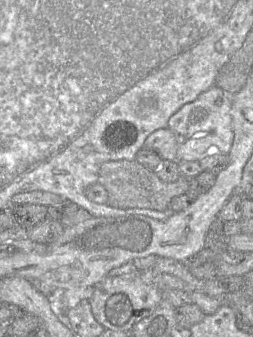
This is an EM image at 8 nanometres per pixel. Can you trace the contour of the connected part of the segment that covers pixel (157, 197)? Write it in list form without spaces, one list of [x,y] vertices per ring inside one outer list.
[[[136,160],[107,161],[101,164],[98,182],[108,192],[107,204],[115,208],[145,208],[163,211],[169,208],[174,197],[188,191],[189,178],[181,175],[174,182],[164,182]]]

